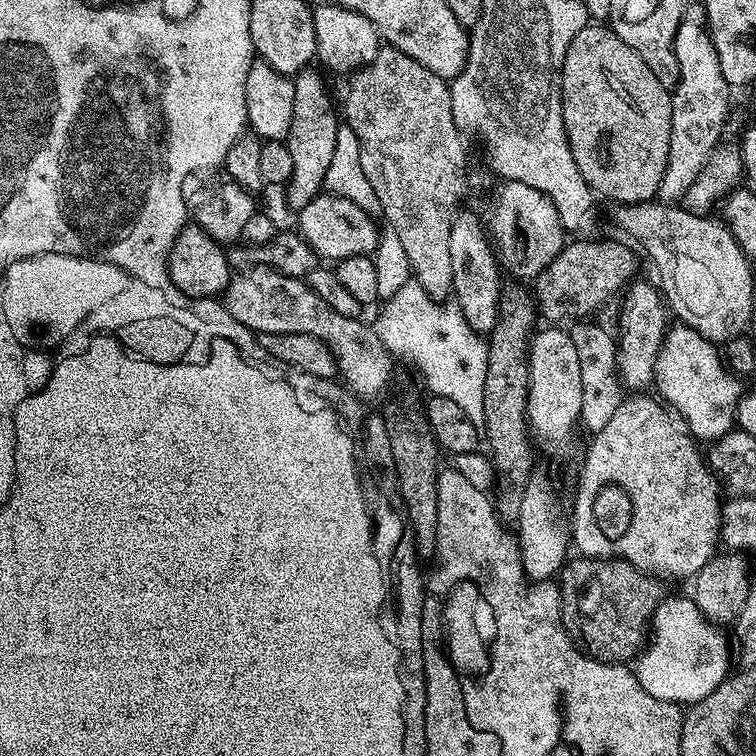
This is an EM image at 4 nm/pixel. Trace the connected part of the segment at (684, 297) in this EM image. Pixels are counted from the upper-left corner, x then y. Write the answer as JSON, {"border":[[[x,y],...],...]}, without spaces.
{"border":[[[664,202],[615,205],[616,224],[629,232],[648,251],[656,267],[655,279],[670,309],[671,315],[687,328],[698,330],[713,344],[720,346],[736,337],[743,337],[752,320],[752,268],[749,257],[744,255],[740,244],[732,237],[719,219],[708,220],[707,215],[688,211],[683,206],[669,206]]]}

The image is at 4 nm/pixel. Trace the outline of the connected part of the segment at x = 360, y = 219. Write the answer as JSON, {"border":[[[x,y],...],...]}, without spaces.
{"border":[[[331,194],[315,196],[306,202],[304,208],[299,209],[298,216],[299,235],[324,262],[337,262],[355,256],[371,257],[376,251],[376,245],[380,243],[382,232],[381,229],[376,229],[376,224],[372,221],[375,220],[373,213],[362,210],[362,206],[350,202],[350,198]]]}

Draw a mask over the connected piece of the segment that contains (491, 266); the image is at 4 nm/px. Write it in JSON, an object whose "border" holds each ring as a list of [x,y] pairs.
{"border":[[[467,210],[456,213],[456,221],[450,232],[450,262],[454,265],[452,292],[460,312],[470,322],[475,332],[491,333],[500,316],[502,295],[500,272],[502,273],[502,268],[481,217],[479,220],[474,213],[467,212]]]}

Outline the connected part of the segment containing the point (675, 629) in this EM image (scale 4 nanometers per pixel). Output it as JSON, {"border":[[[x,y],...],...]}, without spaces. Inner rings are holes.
{"border":[[[684,596],[661,599],[652,616],[650,639],[635,661],[634,671],[646,694],[672,704],[691,706],[728,679],[730,640],[701,614],[695,600]]]}

